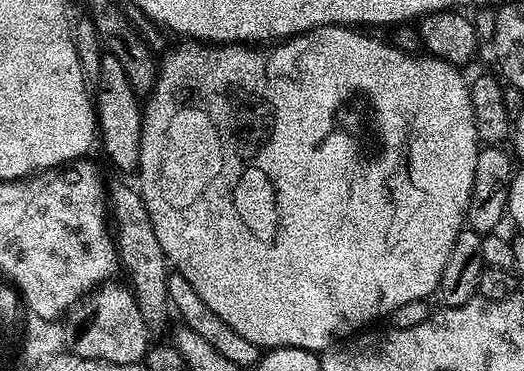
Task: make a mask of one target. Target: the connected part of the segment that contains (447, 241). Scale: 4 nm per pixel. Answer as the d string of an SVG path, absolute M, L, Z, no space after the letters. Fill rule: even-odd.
M343 24L319 26L315 34L308 34L306 38L299 38L296 42L288 42L287 46L280 46L279 49L268 54L251 53L248 50L203 50L196 46L184 47L169 57L167 64L163 67L163 77L155 75L155 86L150 94L146 95L145 105L142 107L143 127L141 128L141 152L137 167L137 175L139 174L137 189L148 210L153 232L156 233L157 241L161 244L168 263L178 273L185 276L185 280L197 292L197 296L201 296L201 300L205 300L205 304L209 304L209 308L213 308L213 312L217 312L217 316L221 316L221 320L225 320L225 324L229 324L233 332L245 336L245 340L249 340L254 346L260 348L292 346L302 350L322 352L336 345L340 340L370 327L367 326L370 322L375 322L378 318L386 319L394 310L401 308L401 304L409 304L409 300L430 299L439 289L441 272L445 272L445 260L449 260L449 252L453 252L453 244L465 228L467 209L473 192L473 172L477 172L477 156L481 143L477 136L477 124L473 120L471 88L468 79L463 79L464 71L458 66L452 66L450 62L430 57L423 52L408 54L398 45L390 46L387 42L378 42L377 39L370 38L367 34L370 33L360 32L358 29L348 28ZM203 110L211 111L211 114L215 115L216 122L219 122L219 128L223 130L231 130L231 126L243 126L243 118L247 118L247 126L251 126L251 206L227 206L231 198L203 198L203 186L199 186L199 178L187 178L187 174L199 174L199 170L195 170L195 166L187 162L187 146L195 146L195 142L187 142L187 138L199 138L199 126L195 126L195 122L203 118Z

